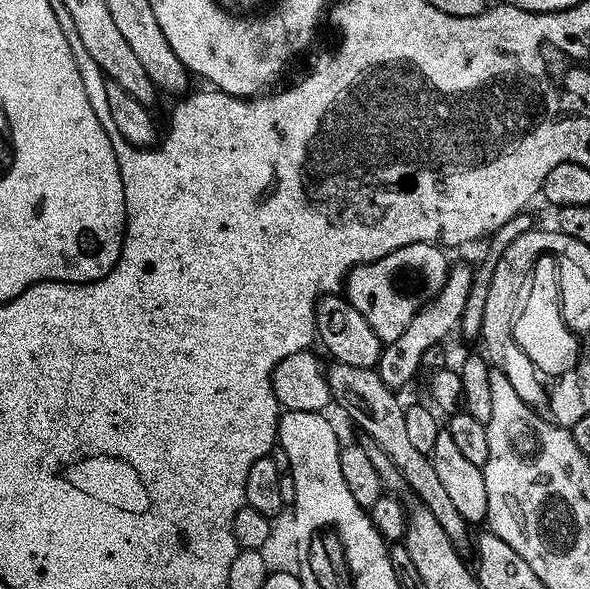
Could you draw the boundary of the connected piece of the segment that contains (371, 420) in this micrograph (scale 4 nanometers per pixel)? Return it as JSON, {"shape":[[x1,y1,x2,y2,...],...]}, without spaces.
{"shape":[[334,362,332,366,328,368,327,374,336,406,341,406,361,426,362,433,373,441,371,443,391,459,395,467,401,471,406,488,409,491,413,490,421,498,420,506,434,514,435,520,442,525,454,546,458,549,464,549,468,543,470,546,471,524,460,515,459,509,455,509,455,504,451,502,451,496,447,494,439,473,435,473,432,458,419,453,419,449,415,449,410,441,407,434,406,408,401,407,400,401,397,400,400,399,398,392,385,384,380,370,355,369,355,365,343,365,338,362]]}

